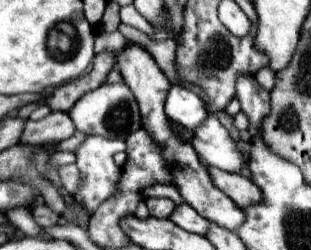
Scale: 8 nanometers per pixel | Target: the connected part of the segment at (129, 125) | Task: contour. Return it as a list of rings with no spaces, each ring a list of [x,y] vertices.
[[[102,84],[100,88],[84,94],[70,110],[70,116],[76,124],[76,130],[82,134],[98,134],[104,138],[114,138],[114,140],[126,140],[132,132],[140,128],[140,108],[138,102],[132,94],[132,90],[124,84]]]

